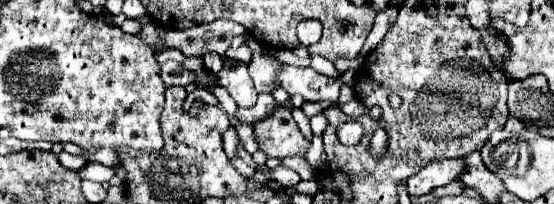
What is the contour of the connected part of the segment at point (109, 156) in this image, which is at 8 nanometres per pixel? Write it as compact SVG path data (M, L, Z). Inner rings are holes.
M101 148L94 154L89 154L84 151L83 155L89 162L97 161L103 165L113 167L118 167L120 165L117 153L115 149L112 148Z

